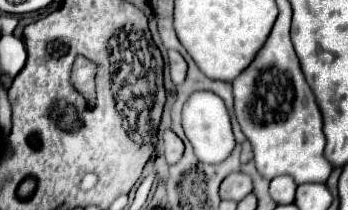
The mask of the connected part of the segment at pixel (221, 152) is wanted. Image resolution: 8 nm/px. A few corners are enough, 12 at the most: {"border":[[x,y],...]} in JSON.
{"border":[[194,91],[182,127],[202,163],[236,145],[230,115],[212,91]]}

